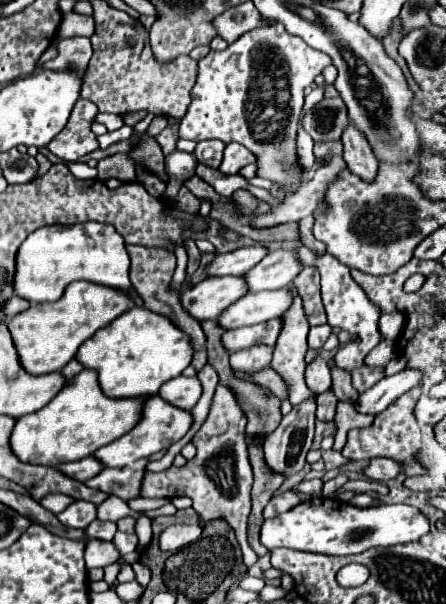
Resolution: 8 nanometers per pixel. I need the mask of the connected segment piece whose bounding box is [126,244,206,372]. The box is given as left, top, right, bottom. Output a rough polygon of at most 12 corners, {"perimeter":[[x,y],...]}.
{"perimeter":[[126,244],[130,280],[144,306],[192,336],[192,366],[206,366],[200,322],[168,286],[176,256],[166,248]]}

